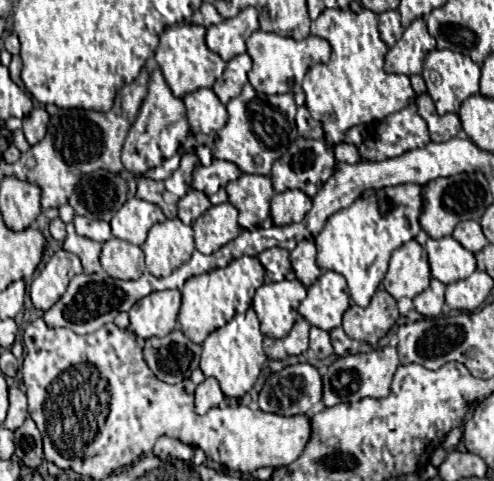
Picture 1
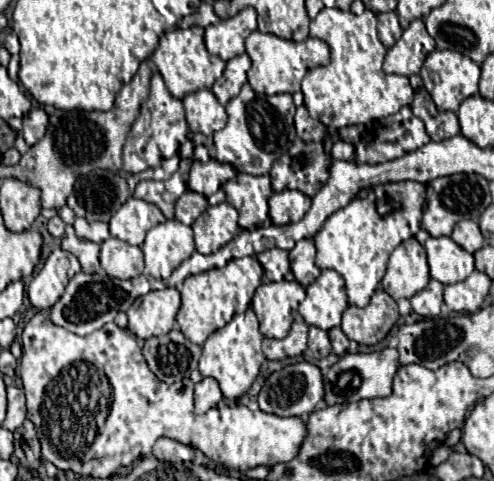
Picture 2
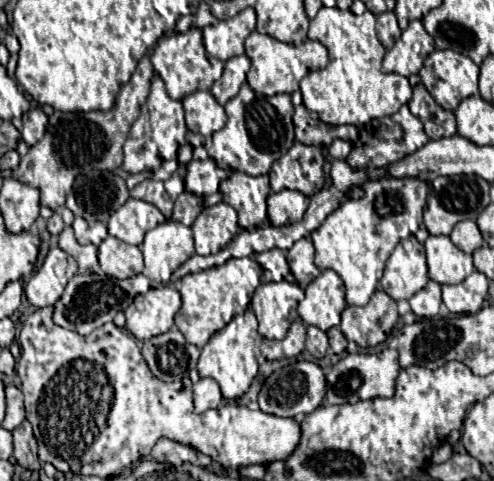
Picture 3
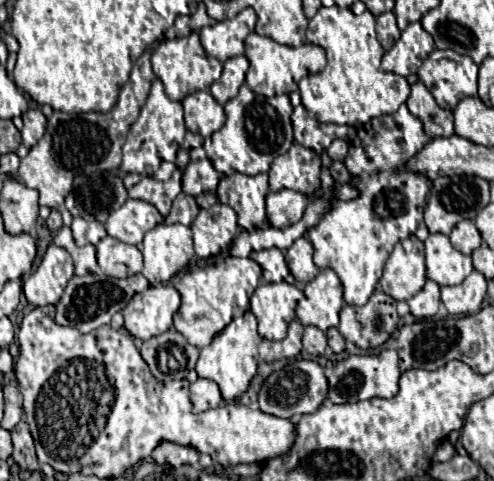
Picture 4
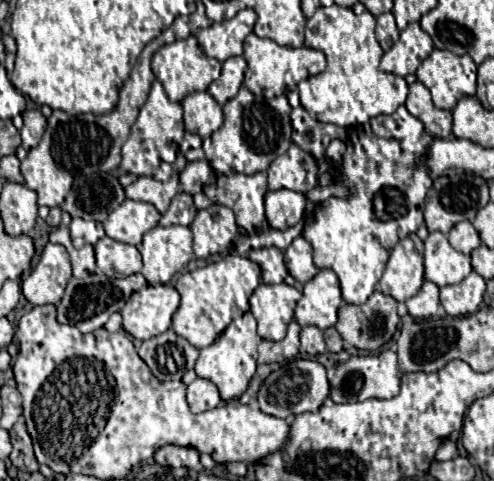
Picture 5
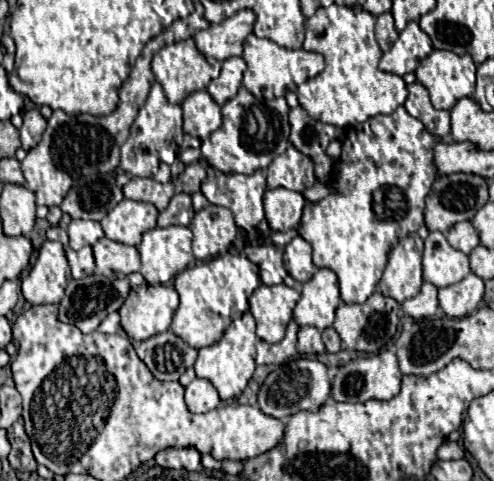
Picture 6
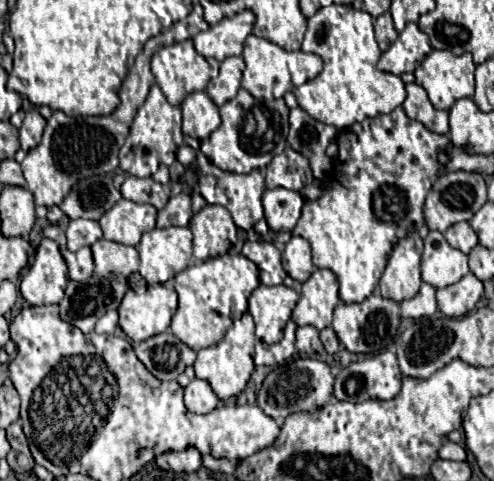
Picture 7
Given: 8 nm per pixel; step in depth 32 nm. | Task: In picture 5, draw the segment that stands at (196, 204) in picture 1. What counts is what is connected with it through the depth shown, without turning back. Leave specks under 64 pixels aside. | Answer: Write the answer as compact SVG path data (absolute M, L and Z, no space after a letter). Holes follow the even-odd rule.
M180 192L180 194L176 194L176 198L172 200L168 212L162 216L160 224L162 224L162 226L172 226L172 224L188 226L188 224L194 220L196 212L198 212L198 210L196 210L196 206L194 206L192 196Z

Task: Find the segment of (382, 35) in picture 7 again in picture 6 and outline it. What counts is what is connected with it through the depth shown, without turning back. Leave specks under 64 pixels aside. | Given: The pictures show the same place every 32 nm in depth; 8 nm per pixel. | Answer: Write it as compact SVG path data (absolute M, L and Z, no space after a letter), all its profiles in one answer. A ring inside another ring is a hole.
M384 12L376 18L376 40L380 44L380 48L386 52L394 42L396 42L398 30L394 26L394 18L390 12Z

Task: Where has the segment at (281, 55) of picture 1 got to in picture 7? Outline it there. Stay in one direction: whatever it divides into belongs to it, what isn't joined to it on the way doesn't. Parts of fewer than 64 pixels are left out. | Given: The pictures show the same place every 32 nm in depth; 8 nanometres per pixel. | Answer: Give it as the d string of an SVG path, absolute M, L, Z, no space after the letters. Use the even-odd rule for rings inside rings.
M250 34L246 38L242 58L246 62L246 70L242 76L242 88L246 88L258 100L282 98L286 92L301 86L322 70L320 56L304 54L302 50L300 52L286 52L284 48L276 46L274 42L266 40L266 38L258 38L254 34Z

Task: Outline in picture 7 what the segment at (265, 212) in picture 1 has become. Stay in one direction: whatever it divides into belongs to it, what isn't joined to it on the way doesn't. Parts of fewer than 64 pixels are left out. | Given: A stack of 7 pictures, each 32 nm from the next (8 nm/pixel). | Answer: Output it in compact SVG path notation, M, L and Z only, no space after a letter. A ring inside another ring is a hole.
M202 152L198 154L194 166L200 166L204 172L206 172L206 170L208 170L208 172L214 172L214 176L208 174L208 176L200 178L198 192L204 194L210 204L220 204L220 206L228 208L230 214L232 214L232 218L234 218L234 224L236 224L238 228L242 228L242 230L248 234L250 240L254 240L254 236L258 236L258 234L254 232L254 226L256 226L256 222L260 222L260 220L264 218L262 194L264 194L264 190L266 190L266 184L264 184L264 176L260 174L260 170L252 170L250 174L222 172L220 168L212 166L212 164L208 162L208 158L206 158ZM206 166L208 166L208 168L206 168ZM214 178L216 178L216 184L214 184Z

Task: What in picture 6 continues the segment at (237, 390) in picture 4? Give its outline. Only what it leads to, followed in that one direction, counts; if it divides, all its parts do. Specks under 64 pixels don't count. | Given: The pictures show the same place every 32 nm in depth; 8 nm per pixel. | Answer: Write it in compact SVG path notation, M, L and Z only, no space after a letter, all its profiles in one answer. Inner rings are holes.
M246 312L242 318L234 320L228 326L224 336L216 344L206 346L198 352L198 360L196 360L196 366L194 366L196 376L210 380L214 384L214 388L218 390L222 400L238 398L244 392L244 388L248 386L248 380L252 378L254 368L256 368L256 364L254 364L256 342L258 342L256 322L254 322L254 316L250 312Z

